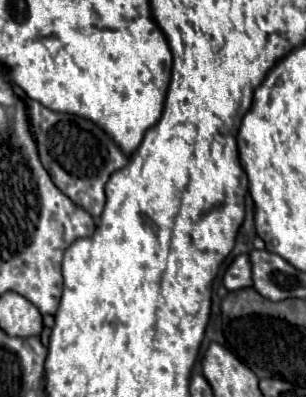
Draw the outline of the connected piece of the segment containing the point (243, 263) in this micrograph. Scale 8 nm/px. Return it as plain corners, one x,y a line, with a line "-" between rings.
240,254
238,258
234,258
232,266
224,274
224,286
228,290
240,290
240,288
252,286
250,284
250,256
248,254

